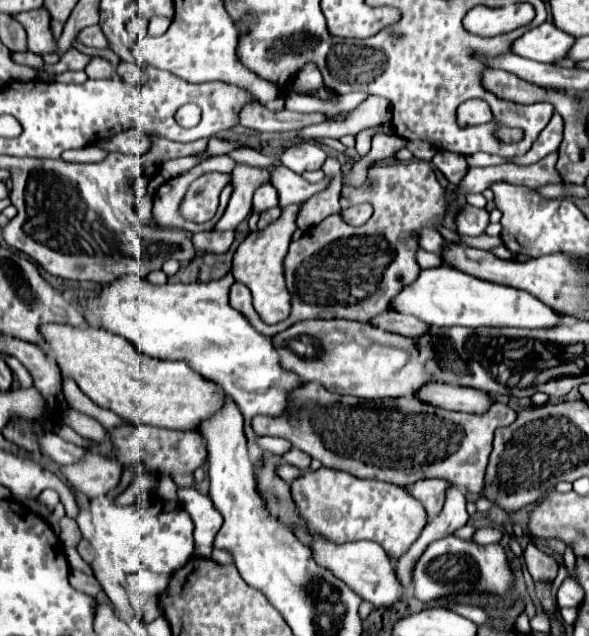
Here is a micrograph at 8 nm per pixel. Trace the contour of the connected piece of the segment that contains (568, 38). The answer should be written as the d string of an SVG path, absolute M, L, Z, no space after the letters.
M545 21L541 27L535 27L519 37L515 41L513 53L539 63L557 63L569 57L573 43L573 35L563 33L555 27L555 23Z

